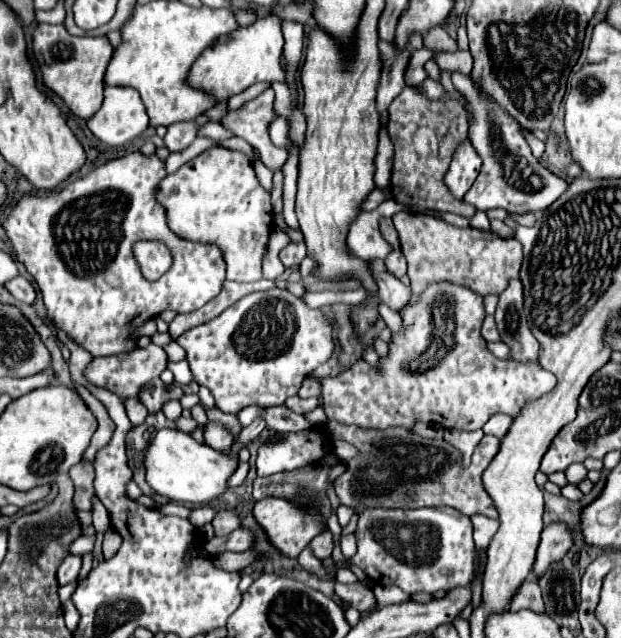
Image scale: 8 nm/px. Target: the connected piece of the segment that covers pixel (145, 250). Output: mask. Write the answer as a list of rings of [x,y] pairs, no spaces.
[[[139,241],[135,245],[135,259],[149,281],[159,279],[171,267],[169,249],[159,241]]]

